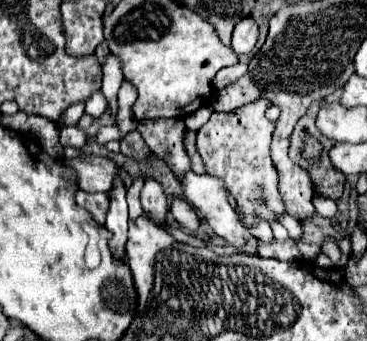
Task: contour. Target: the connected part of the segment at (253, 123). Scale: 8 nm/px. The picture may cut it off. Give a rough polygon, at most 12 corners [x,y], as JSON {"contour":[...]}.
{"contour":[[268,99],[212,113],[206,173],[226,179],[246,227],[284,213]]}

